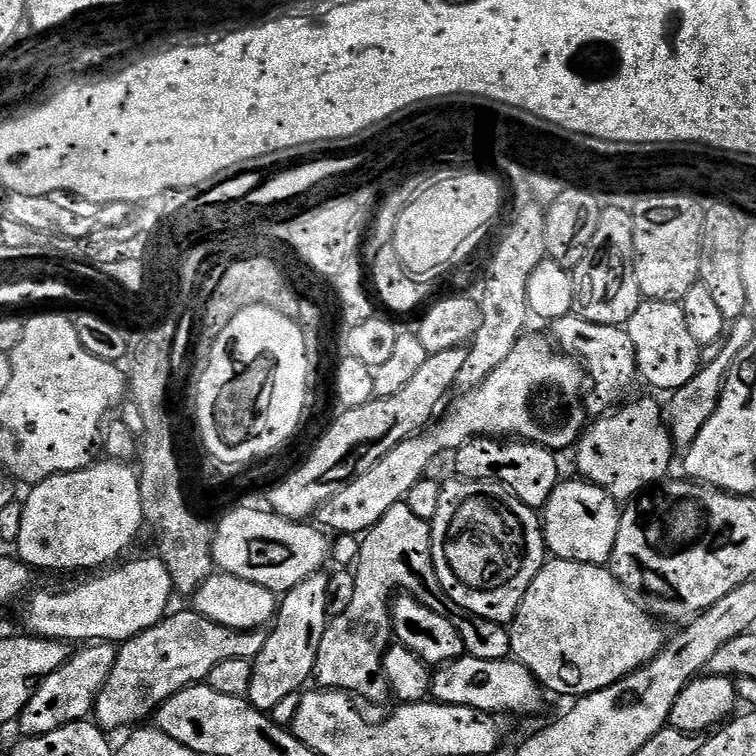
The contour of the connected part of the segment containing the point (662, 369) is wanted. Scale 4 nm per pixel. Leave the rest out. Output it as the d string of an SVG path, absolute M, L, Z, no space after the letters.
M641 299L638 310L628 320L626 331L630 334L630 342L634 344L634 354L636 355L636 371L641 381L645 380L652 388L661 388L665 394L677 392L690 378L694 378L700 371L702 363L700 361L701 344L694 342L694 337L690 335L690 329L686 327L684 309L679 303L671 300L645 300Z

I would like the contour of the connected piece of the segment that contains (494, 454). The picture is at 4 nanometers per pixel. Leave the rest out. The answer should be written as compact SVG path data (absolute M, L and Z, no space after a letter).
M478 436L475 440L467 440L461 448L455 449L454 456L457 477L465 480L491 480L503 484L523 504L537 510L543 509L561 479L560 468L556 465L557 453L551 448L543 448L537 444L525 444L522 440Z

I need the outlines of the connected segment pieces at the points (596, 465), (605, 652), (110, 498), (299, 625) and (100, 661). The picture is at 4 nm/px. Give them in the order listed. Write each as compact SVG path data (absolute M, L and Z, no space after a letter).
M634 400L593 419L574 445L577 473L588 483L605 488L617 502L631 501L661 483L672 464L674 441L664 427L662 404L660 408L656 400Z
M552 558L540 569L540 573L536 575L534 582L530 582L530 586L518 606L516 616L512 619L510 625L510 631L512 633L512 656L522 666L526 666L526 670L530 670L534 679L547 689L549 693L552 691L557 692L560 696L579 698L602 690L606 686L610 686L614 682L626 678L632 672L637 672L643 664L648 664L664 648L666 632L663 632L660 628L663 628L661 621L649 616L633 600L629 600L627 592L620 587L620 584L612 576L611 571L607 567L598 564L583 564L582 562L574 562L573 560L557 560Z
M105 459L103 463L93 462L77 472L63 472L61 476L51 476L49 480L43 480L29 491L32 493L29 494L28 500L23 501L22 530L18 530L18 538L14 545L15 551L20 551L19 559L29 568L41 568L44 572L80 572L83 568L103 569L119 561L119 556L127 550L132 539L139 534L140 528L145 527L137 469L127 463L110 459Z
M318 571L310 578L306 578L298 586L294 586L290 591L283 593L279 601L274 623L270 631L264 637L264 645L255 660L252 661L252 677L250 678L250 690L247 694L247 701L265 714L271 713L274 706L278 706L281 698L286 698L286 694L300 692L307 680L313 679L316 670L316 659L318 658L318 646L322 642L322 634L328 629L329 617L326 614L326 586L328 576L323 571Z
M92 642L81 648L84 649L73 651L61 668L33 687L30 702L26 702L18 717L21 737L45 736L67 724L78 724L89 719L95 709L96 698L114 668L117 645Z

